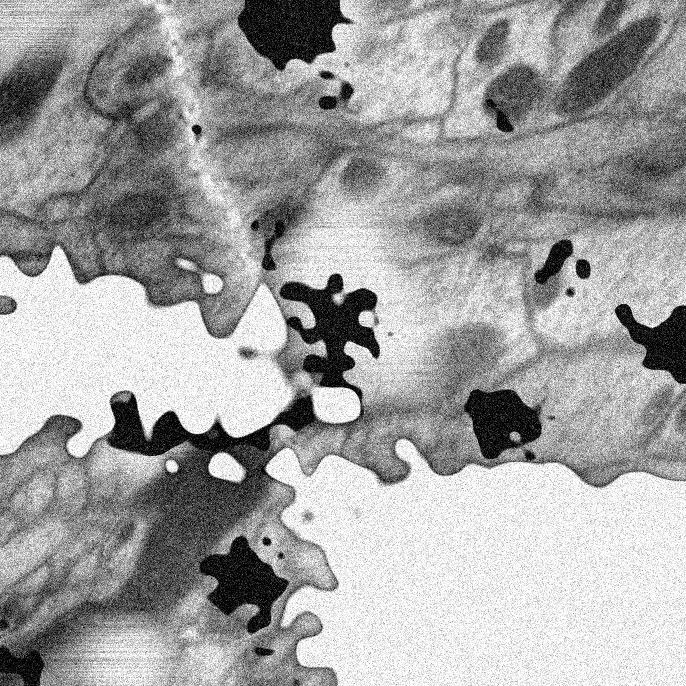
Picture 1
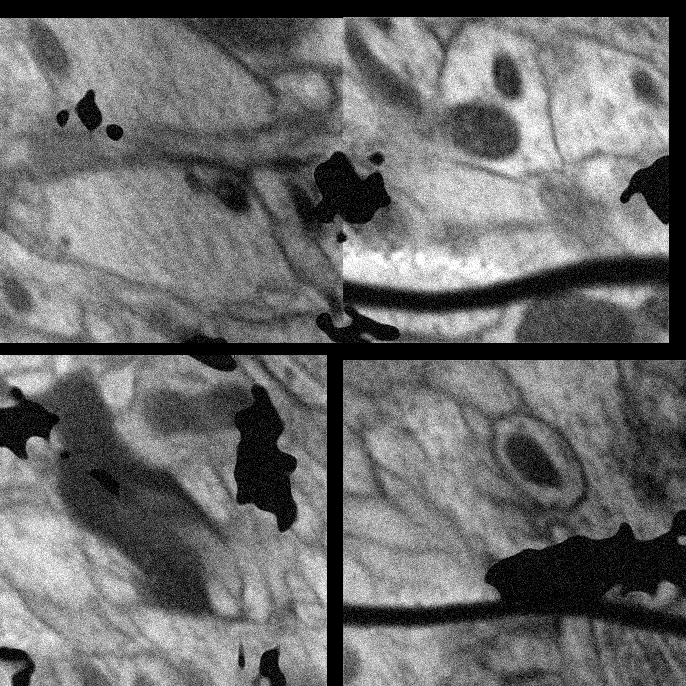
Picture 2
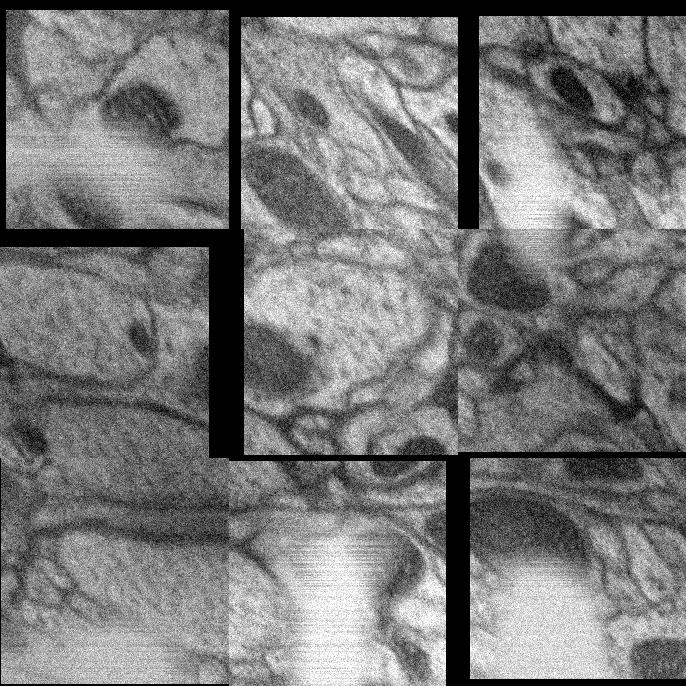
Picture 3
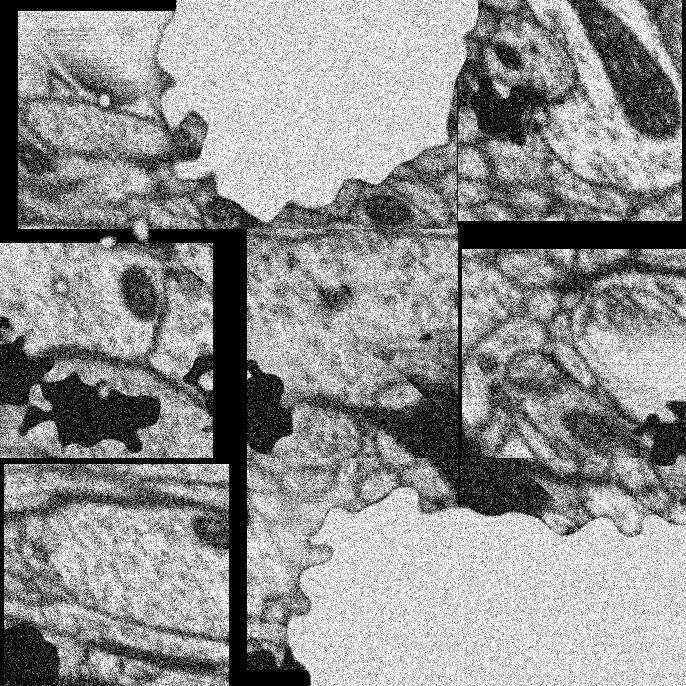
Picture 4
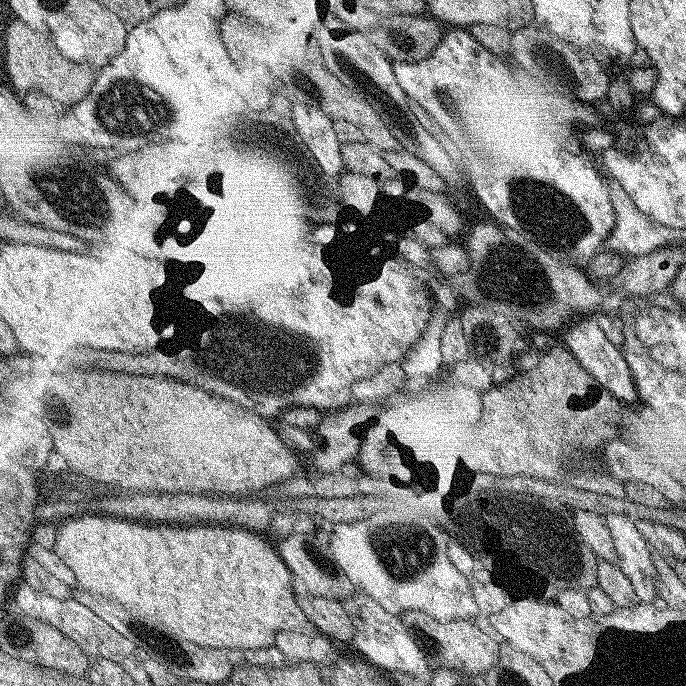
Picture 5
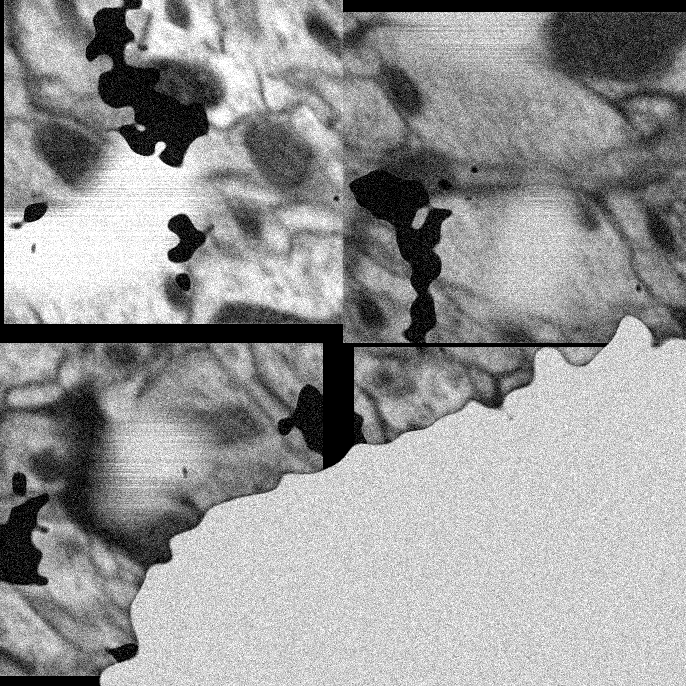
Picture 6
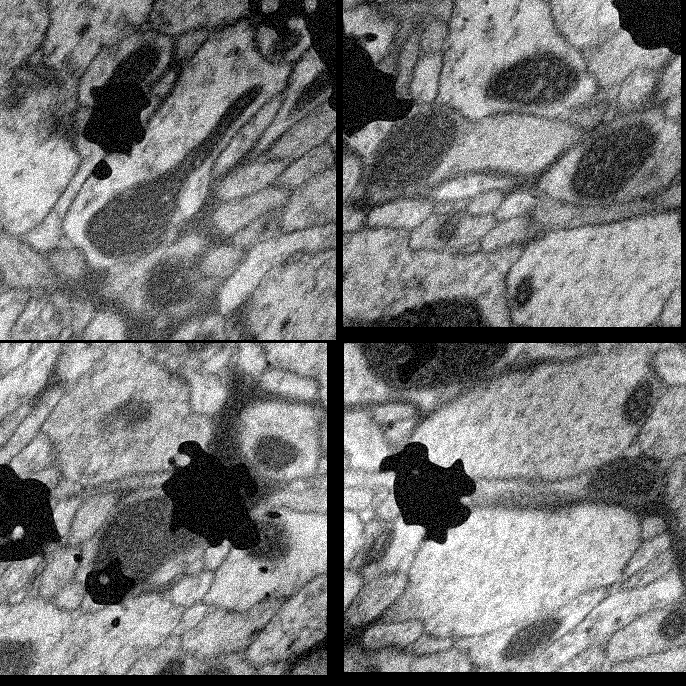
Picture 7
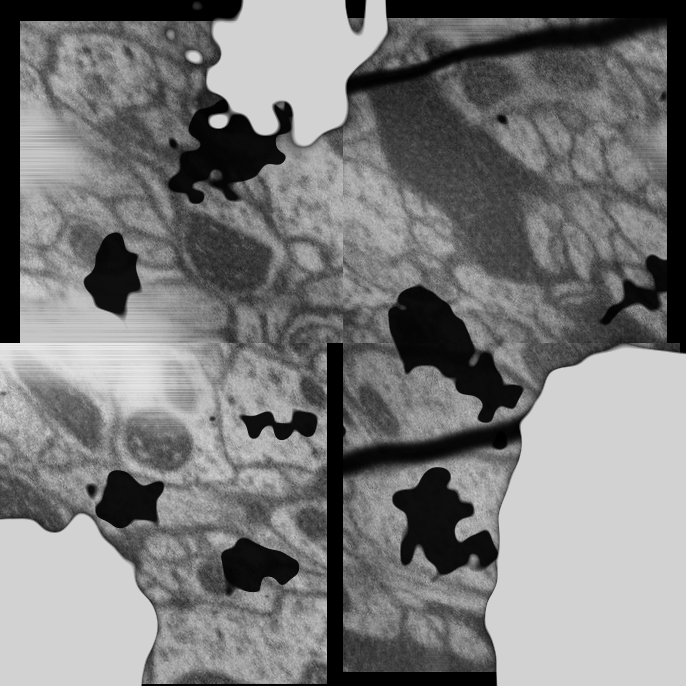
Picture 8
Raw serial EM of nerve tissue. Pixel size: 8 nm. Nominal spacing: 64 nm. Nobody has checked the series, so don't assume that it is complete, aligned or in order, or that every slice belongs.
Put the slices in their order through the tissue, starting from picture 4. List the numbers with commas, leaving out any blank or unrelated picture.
4, 1, 8, 2, 6, 7, 5, 3

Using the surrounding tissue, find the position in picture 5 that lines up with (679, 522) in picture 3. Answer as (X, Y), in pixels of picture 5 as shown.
(672, 522)

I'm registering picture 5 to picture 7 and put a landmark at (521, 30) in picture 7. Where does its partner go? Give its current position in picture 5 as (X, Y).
(153, 55)

